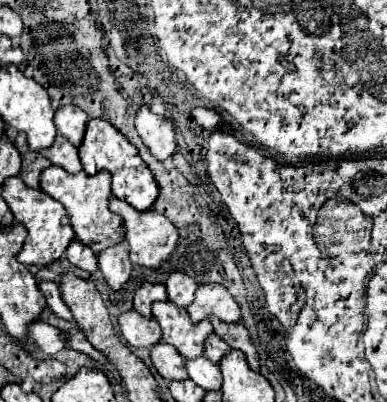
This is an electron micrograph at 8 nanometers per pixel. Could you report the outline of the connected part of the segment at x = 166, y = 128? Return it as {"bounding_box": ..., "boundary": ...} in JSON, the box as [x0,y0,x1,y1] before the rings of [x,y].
{"bounding_box":[135,107,177,161],"boundary":[[[141,107],[135,117],[135,127],[155,159],[165,161],[173,157],[177,143],[175,143],[173,123],[169,119],[151,113],[149,107]]]}

